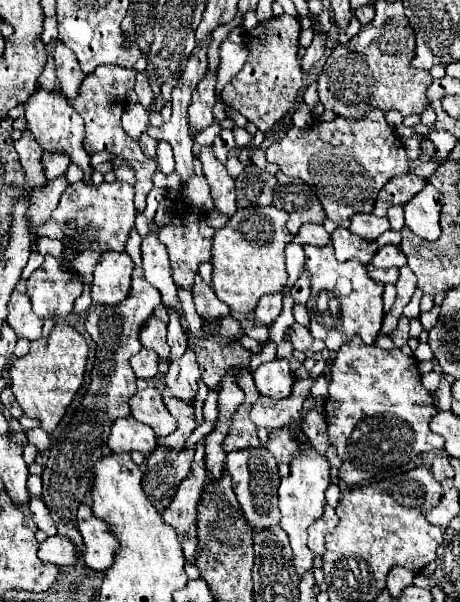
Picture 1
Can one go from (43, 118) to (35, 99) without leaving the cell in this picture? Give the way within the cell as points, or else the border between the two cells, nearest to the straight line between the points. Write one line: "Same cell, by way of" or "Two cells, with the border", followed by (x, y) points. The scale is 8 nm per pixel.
Same cell, by way of (38, 109)

